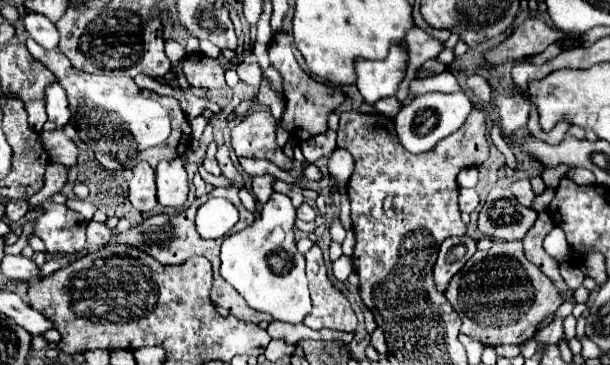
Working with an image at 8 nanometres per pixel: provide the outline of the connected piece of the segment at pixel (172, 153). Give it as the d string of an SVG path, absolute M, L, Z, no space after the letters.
M26 40L28 52L40 60L48 70L54 72L58 78L60 86L66 90L68 100L70 100L70 110L72 110L72 126L76 128L80 140L88 144L96 160L108 168L108 170L120 170L120 168L134 168L138 162L148 162L150 166L158 166L162 160L174 160L184 154L184 124L188 124L186 114L180 108L180 102L174 96L160 96L152 90L140 90L132 78L128 76L98 76L98 74L86 74L78 72L72 64L70 58L62 52L56 50L46 50L38 46L34 40Z

